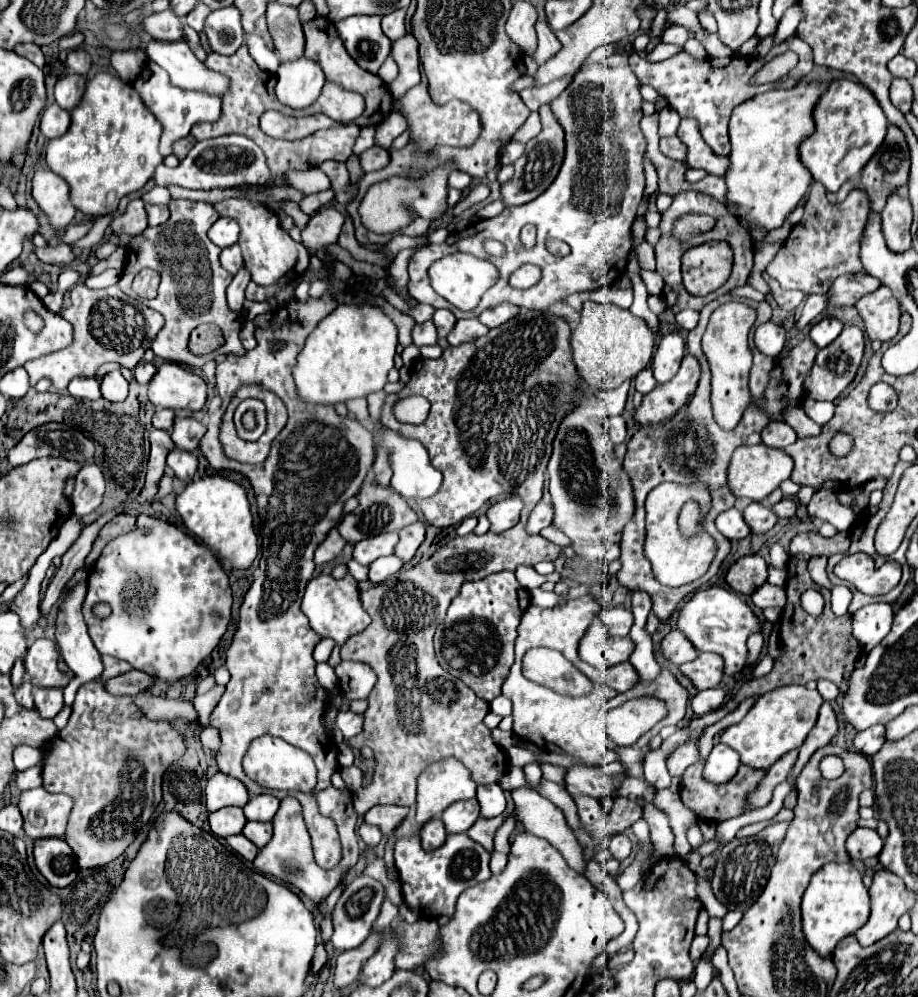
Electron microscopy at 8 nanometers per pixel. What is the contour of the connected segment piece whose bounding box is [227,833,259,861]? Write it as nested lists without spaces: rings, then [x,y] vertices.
[[[231,835],[227,837],[227,843],[231,845],[231,849],[235,849],[239,855],[243,855],[247,861],[253,861],[255,855],[257,855],[257,845],[253,845],[245,835]]]

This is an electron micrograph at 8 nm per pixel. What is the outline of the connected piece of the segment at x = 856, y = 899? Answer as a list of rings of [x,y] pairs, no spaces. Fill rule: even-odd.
[[[827,863],[813,877],[801,901],[803,933],[807,943],[821,955],[831,957],[835,945],[863,927],[869,919],[869,891],[861,881],[861,873],[851,863]]]

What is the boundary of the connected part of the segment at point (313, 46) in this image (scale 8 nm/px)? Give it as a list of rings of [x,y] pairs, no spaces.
[[[315,17],[315,19],[307,21],[307,23],[303,23],[303,33],[305,33],[305,41],[307,41],[307,43],[305,43],[305,55],[311,57],[311,59],[317,59],[317,63],[321,65],[325,77],[327,77],[329,81],[339,83],[339,85],[343,85],[345,89],[357,91],[357,93],[361,93],[361,95],[365,97],[367,107],[365,107],[363,115],[357,117],[353,123],[359,125],[359,127],[371,125],[373,119],[375,119],[375,125],[381,123],[381,121],[391,113],[391,105],[393,105],[393,97],[391,97],[391,93],[387,91],[387,85],[385,85],[377,75],[373,75],[373,73],[369,73],[369,71],[363,71],[363,69],[351,59],[351,55],[349,55],[349,53],[345,51],[345,47],[343,47],[341,37],[337,35],[335,27],[333,27],[325,17]]]

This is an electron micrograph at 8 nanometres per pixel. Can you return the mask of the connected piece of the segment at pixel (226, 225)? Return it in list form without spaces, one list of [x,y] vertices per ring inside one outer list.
[[[221,217],[211,229],[209,229],[209,239],[219,245],[221,249],[231,247],[239,241],[239,223],[235,223],[235,219],[227,219]]]

